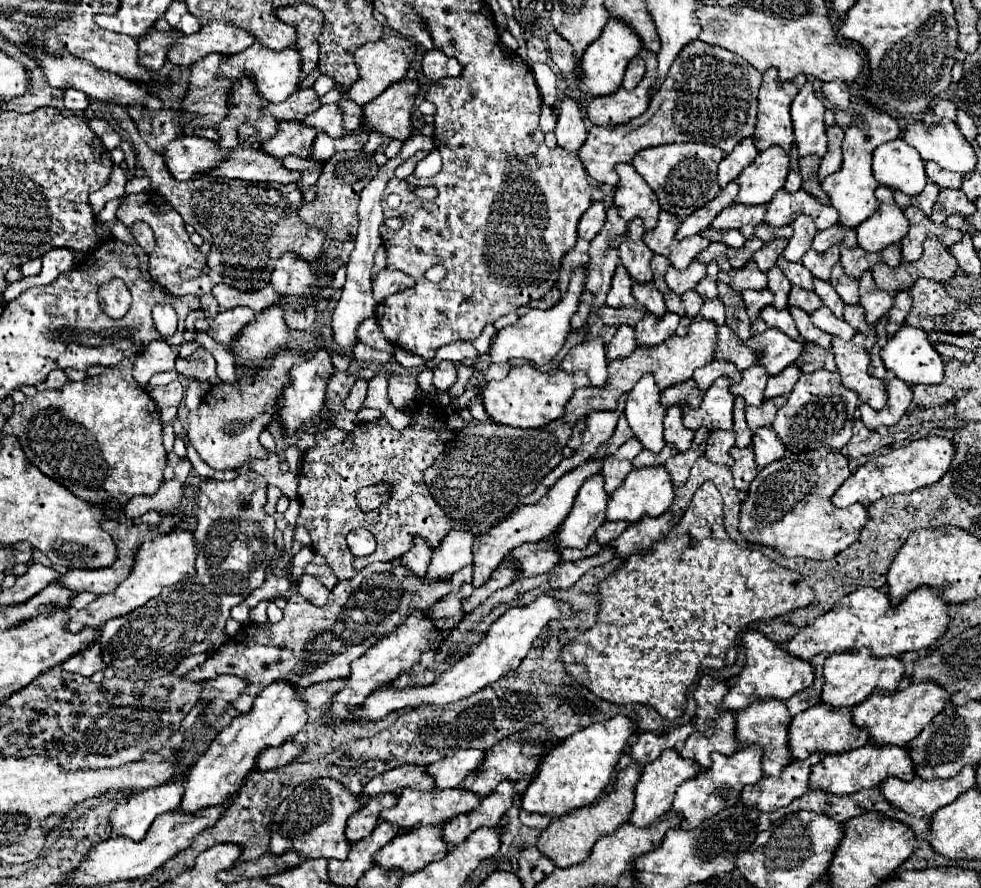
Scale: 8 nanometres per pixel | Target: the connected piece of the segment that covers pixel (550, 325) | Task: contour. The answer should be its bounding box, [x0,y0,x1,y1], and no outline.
[489,264,589,366]

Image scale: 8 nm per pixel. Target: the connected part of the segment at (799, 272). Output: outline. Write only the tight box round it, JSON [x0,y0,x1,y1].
[777,256,813,290]

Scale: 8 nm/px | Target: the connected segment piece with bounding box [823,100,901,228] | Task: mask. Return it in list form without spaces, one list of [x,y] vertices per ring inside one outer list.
[[[863,100],[851,102],[851,108],[855,110],[855,118],[853,118],[853,124],[845,128],[843,166],[839,172],[833,172],[823,180],[823,190],[829,194],[829,202],[839,212],[839,224],[855,228],[865,218],[869,218],[869,214],[873,214],[873,210],[877,210],[879,206],[875,198],[875,188],[879,186],[879,182],[873,178],[873,172],[871,172],[871,154],[883,142],[897,138],[901,134],[901,128],[893,116],[873,110]]]

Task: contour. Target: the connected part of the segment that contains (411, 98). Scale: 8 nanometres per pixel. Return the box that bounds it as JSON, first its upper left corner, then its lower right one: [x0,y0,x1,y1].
[363,80,421,140]

